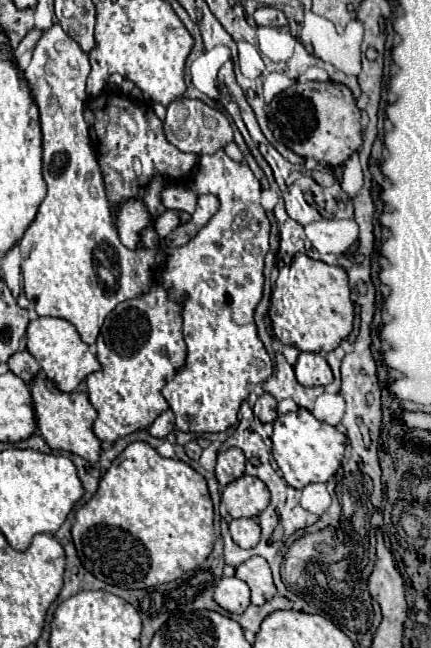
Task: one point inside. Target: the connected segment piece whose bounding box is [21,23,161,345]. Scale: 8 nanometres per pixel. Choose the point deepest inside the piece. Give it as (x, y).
(68, 272)

